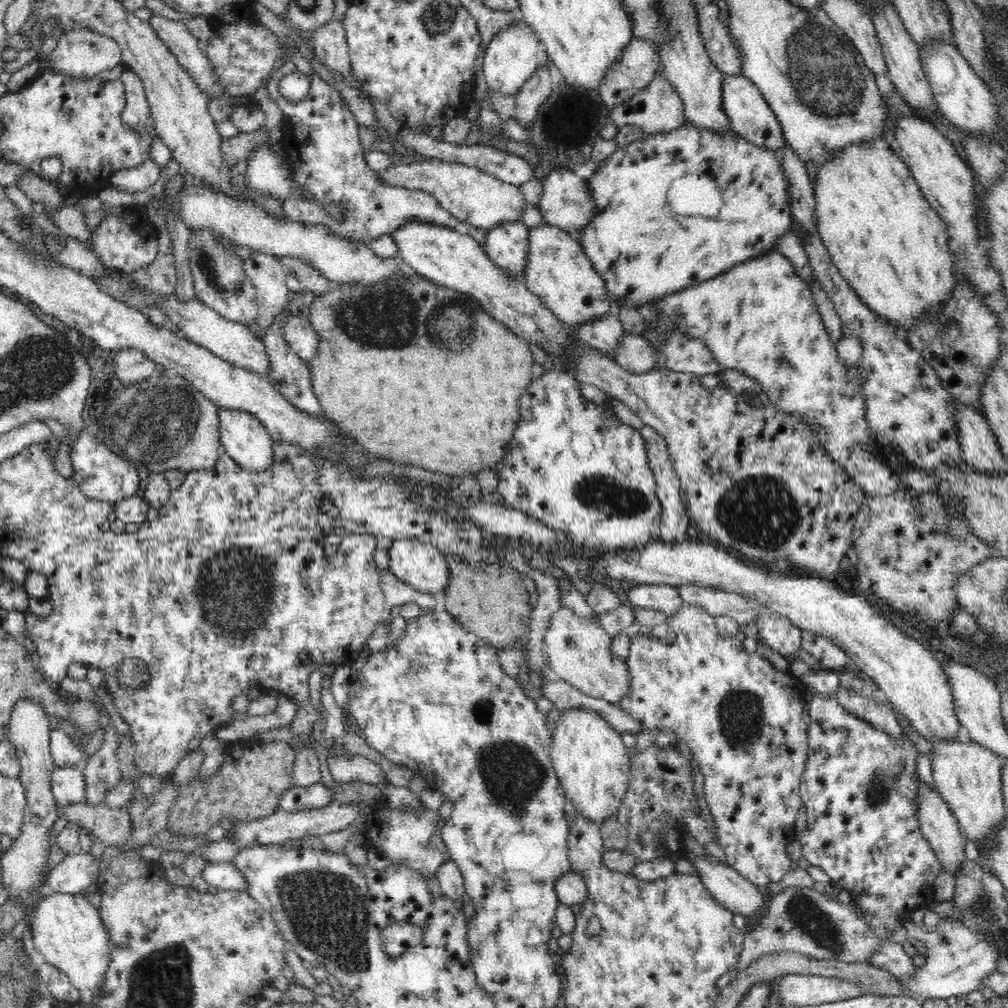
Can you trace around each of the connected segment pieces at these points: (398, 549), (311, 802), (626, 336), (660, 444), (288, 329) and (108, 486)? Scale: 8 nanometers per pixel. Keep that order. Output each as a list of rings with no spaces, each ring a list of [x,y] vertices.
[[[416,539],[393,540],[389,548],[389,557],[389,567],[387,569],[393,572],[394,576],[397,576],[400,580],[403,580],[412,588],[418,589],[420,592],[437,596],[439,608],[444,610],[444,592],[451,574],[445,555],[439,551],[439,548]]]
[[[322,783],[312,784],[312,786],[293,786],[281,794],[278,809],[292,812],[322,808],[334,800],[335,791]]]
[[[624,331],[611,360],[631,373],[642,374],[657,367],[657,354],[642,336]]]
[[[644,426],[639,431],[645,440],[647,459],[654,477],[656,477],[655,494],[661,503],[659,538],[670,543],[682,542],[684,541],[686,529],[689,527],[690,518],[687,506],[684,504],[684,500],[682,500],[682,494],[680,494],[681,482],[677,477],[674,463],[669,455],[669,446],[666,439],[654,428]]]
[[[298,315],[288,316],[282,326],[282,335],[290,350],[306,365],[310,366],[311,361],[318,357],[318,333],[312,328],[309,319]]]
[[[83,430],[73,442],[71,449],[69,457],[73,473],[70,478],[88,498],[114,504],[118,500],[126,500],[129,496],[136,495],[140,477],[135,465],[112,451],[104,439],[94,438]]]

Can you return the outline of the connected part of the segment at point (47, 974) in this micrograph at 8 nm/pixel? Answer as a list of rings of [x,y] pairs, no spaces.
[[[43,963],[37,970],[44,989],[60,1002],[79,1003],[81,993],[72,985],[71,980],[59,968]]]

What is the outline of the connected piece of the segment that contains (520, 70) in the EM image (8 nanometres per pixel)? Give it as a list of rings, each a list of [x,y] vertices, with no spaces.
[[[524,22],[500,29],[488,43],[483,57],[483,72],[488,88],[500,94],[518,94],[522,85],[532,76],[538,64],[538,44],[541,40],[536,31]]]

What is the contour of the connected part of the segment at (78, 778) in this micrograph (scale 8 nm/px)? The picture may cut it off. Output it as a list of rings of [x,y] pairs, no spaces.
[[[82,766],[56,767],[50,776],[52,792],[57,797],[57,804],[66,807],[84,803],[86,800],[86,781],[82,775]]]

